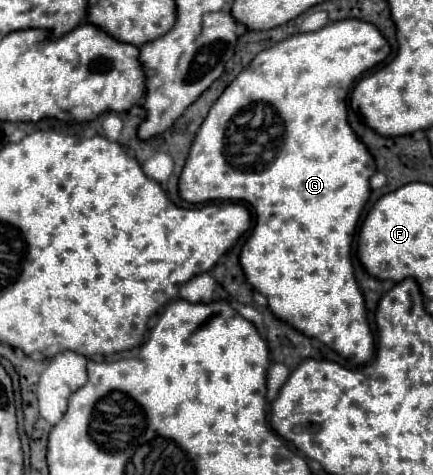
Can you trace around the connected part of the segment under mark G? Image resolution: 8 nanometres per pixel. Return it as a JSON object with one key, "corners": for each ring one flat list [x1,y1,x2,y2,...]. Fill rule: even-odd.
{"corners":[[362,20,330,22,316,32,290,36,260,52,210,108,178,182,180,198,190,204,242,200,254,208,256,228,240,252,248,284,268,298,268,308,276,318,324,342,356,367,372,358,374,342,364,318,364,298,354,280,350,250,360,212,370,196,368,180,376,172,376,164,348,126,346,98,354,80,388,54,390,46,378,28]]}

